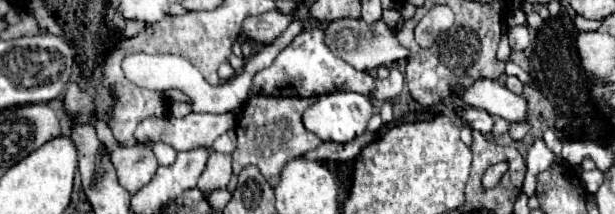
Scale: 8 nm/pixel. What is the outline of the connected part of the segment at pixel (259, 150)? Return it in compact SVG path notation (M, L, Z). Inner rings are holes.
M249 97L245 107L243 107L243 115L237 121L237 149L233 151L233 177L227 185L227 191L233 193L235 185L237 185L237 177L243 171L243 167L247 165L255 165L259 167L261 173L269 173L269 183L275 185L277 177L281 173L281 165L285 165L285 161L305 155L307 151L315 149L321 145L321 139L313 133L309 133L303 125L301 125L301 113L319 97L309 97L309 99L301 99L301 97Z

